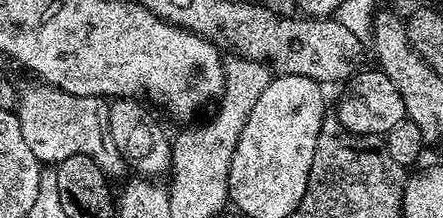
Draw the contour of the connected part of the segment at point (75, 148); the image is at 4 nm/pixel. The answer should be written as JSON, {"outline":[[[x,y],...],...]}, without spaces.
{"outline":[[[38,85],[27,86],[24,90],[22,87],[17,98],[17,113],[21,136],[25,136],[25,144],[29,144],[40,164],[57,164],[80,154],[92,158],[108,176],[126,172],[126,158],[107,129],[108,103],[104,99],[73,96],[56,86]]]}

